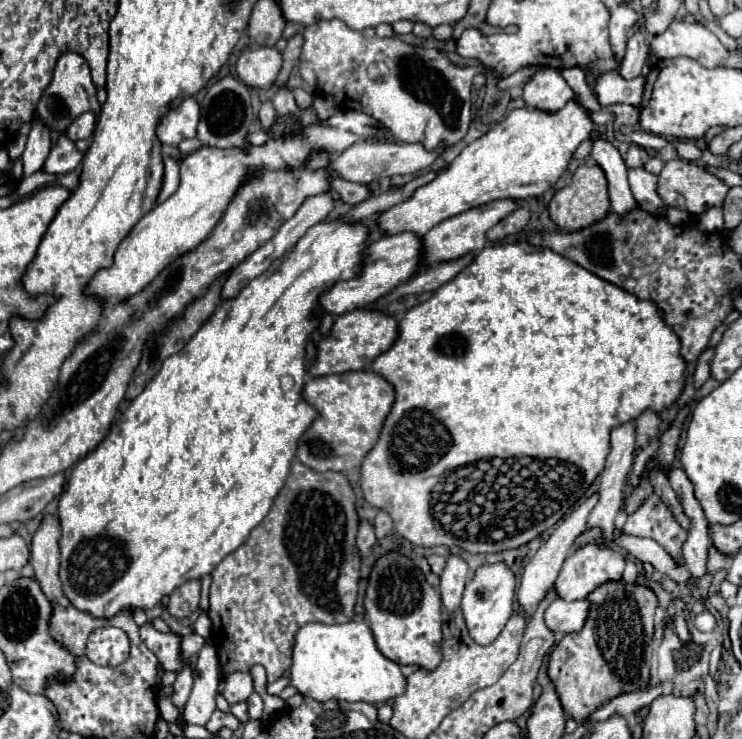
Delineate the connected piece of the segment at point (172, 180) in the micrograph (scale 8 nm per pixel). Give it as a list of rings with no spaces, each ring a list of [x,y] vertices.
[[[164,157],[164,181],[158,193],[158,203],[168,199],[178,189],[178,161],[172,157]]]

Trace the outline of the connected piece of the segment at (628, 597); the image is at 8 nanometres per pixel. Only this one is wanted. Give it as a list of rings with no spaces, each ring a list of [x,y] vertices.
[[[620,581],[604,583],[596,591],[588,595],[592,607],[588,621],[582,631],[568,633],[552,651],[548,661],[548,677],[556,685],[556,691],[560,695],[562,707],[568,717],[572,717],[578,723],[588,723],[590,715],[608,703],[610,699],[646,689],[650,683],[650,667],[652,667],[652,637],[654,637],[654,611],[658,607],[656,595],[652,589],[640,587],[640,585],[624,585]]]

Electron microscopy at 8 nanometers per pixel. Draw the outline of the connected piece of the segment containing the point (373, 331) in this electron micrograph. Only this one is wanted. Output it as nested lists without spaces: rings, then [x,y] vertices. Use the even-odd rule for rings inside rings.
[[[356,309],[350,311],[334,321],[332,333],[324,337],[318,345],[318,359],[310,365],[308,373],[312,377],[318,375],[330,375],[330,373],[346,373],[346,371],[360,371],[370,369],[368,365],[384,351],[392,347],[392,343],[398,337],[398,321],[392,315],[386,315],[382,311],[370,311],[370,309]]]

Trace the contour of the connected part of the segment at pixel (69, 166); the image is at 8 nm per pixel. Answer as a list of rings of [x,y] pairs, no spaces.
[[[60,135],[58,143],[52,147],[50,155],[46,157],[42,171],[52,173],[52,175],[64,175],[64,173],[76,171],[80,163],[82,163],[82,153],[66,135]]]

